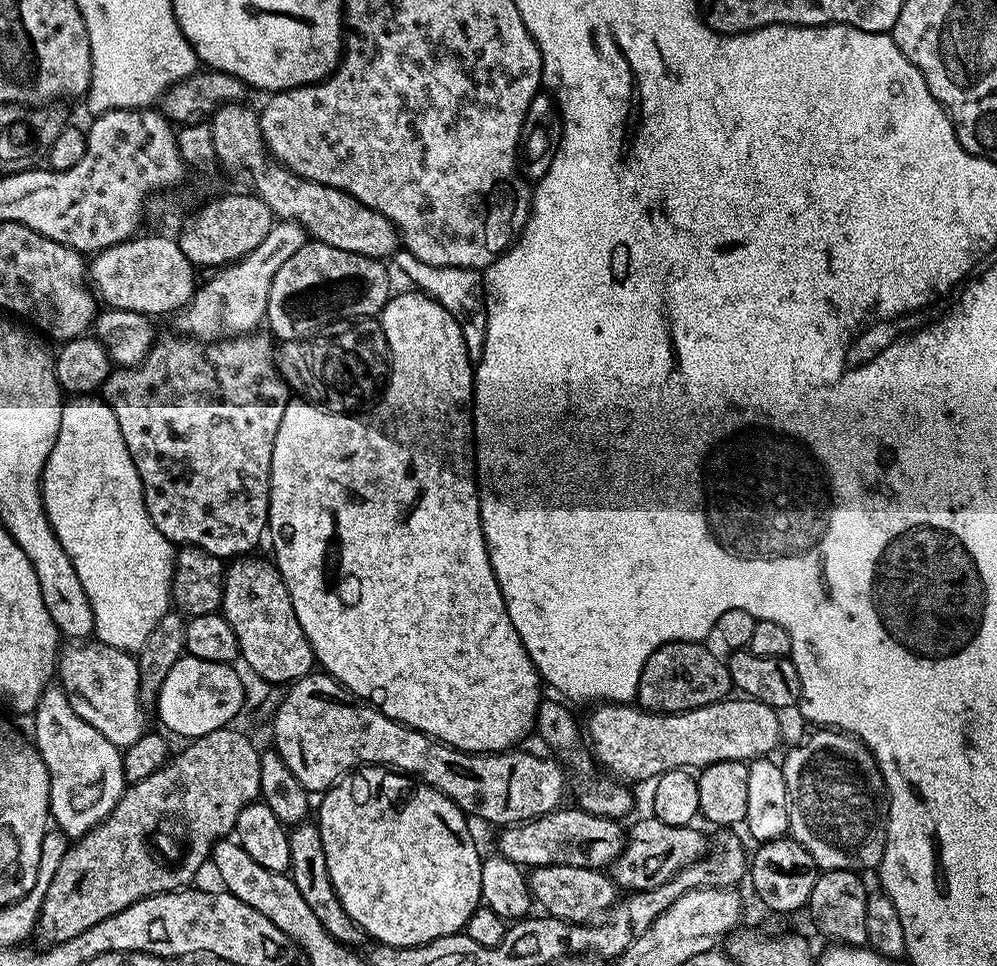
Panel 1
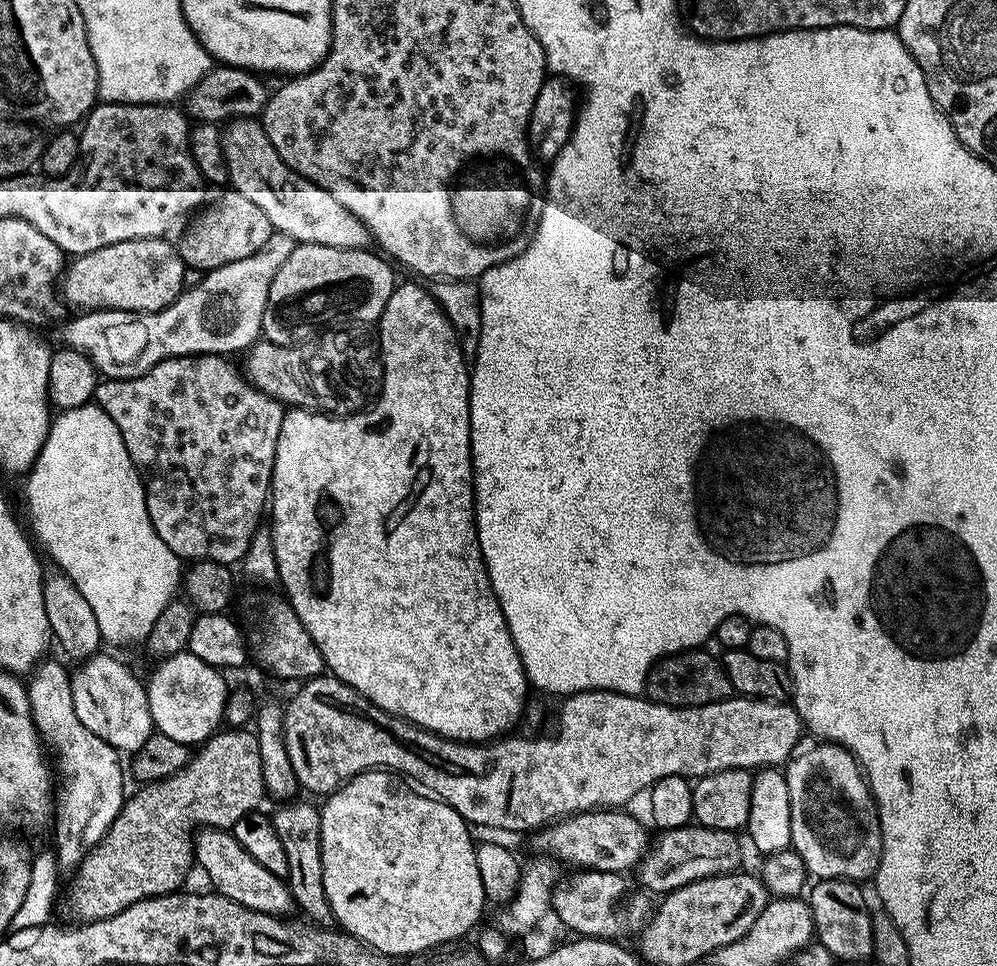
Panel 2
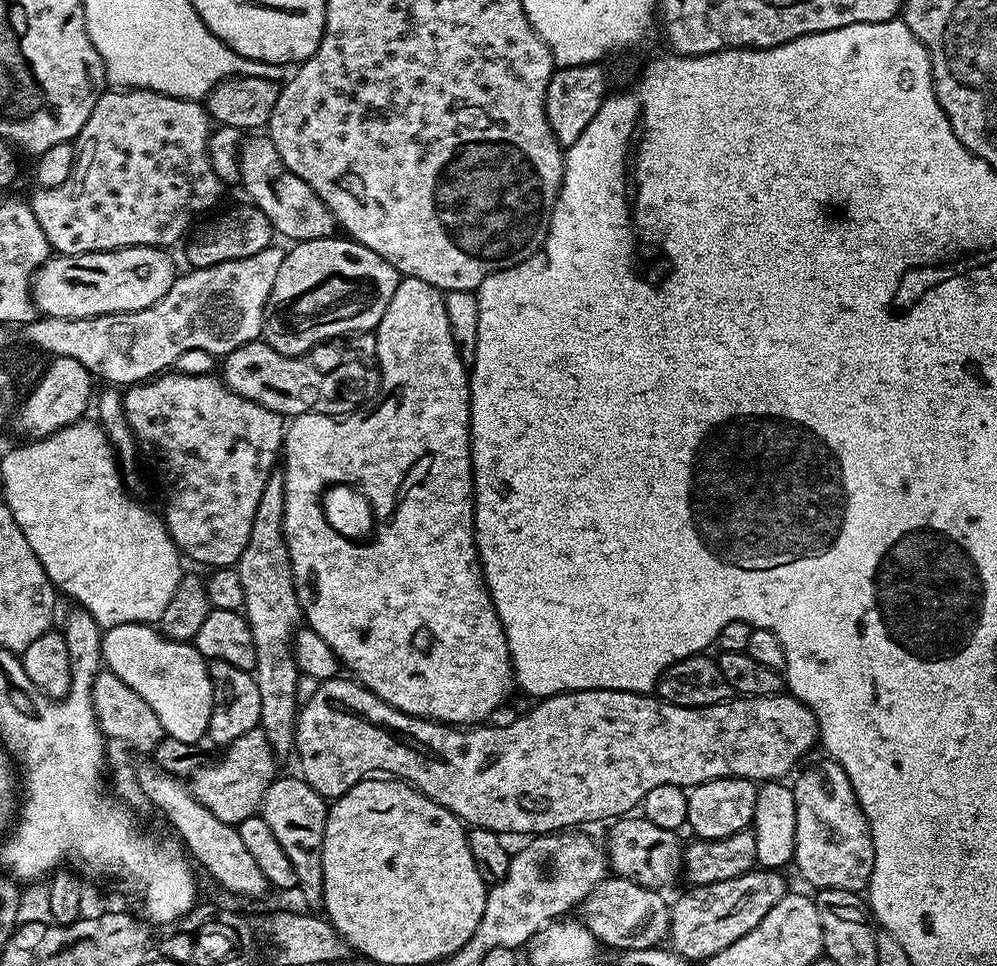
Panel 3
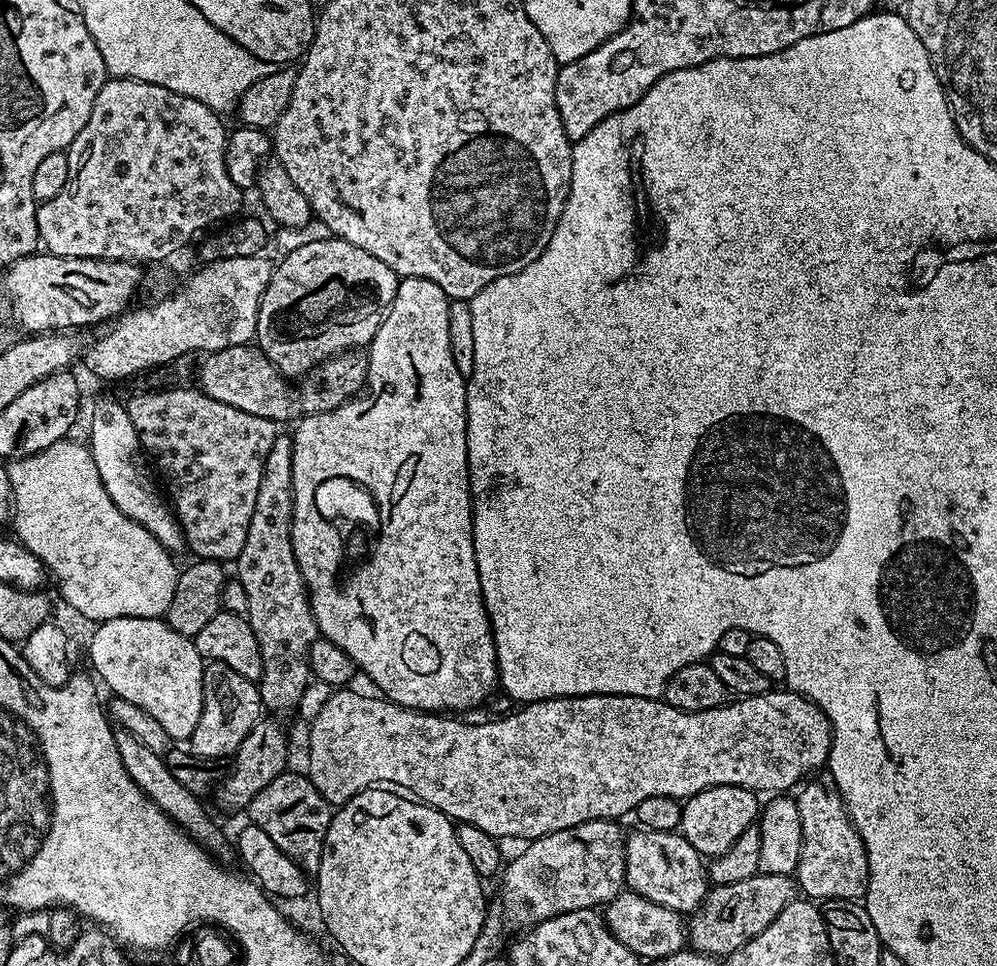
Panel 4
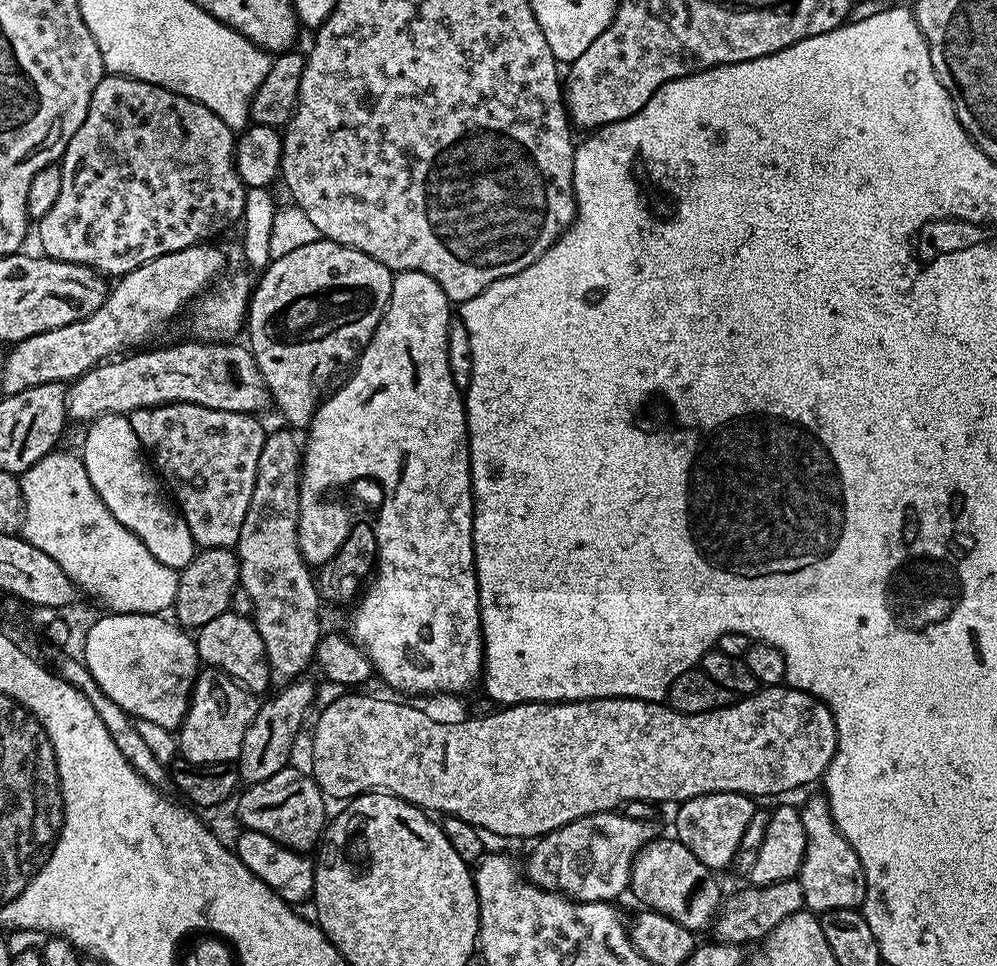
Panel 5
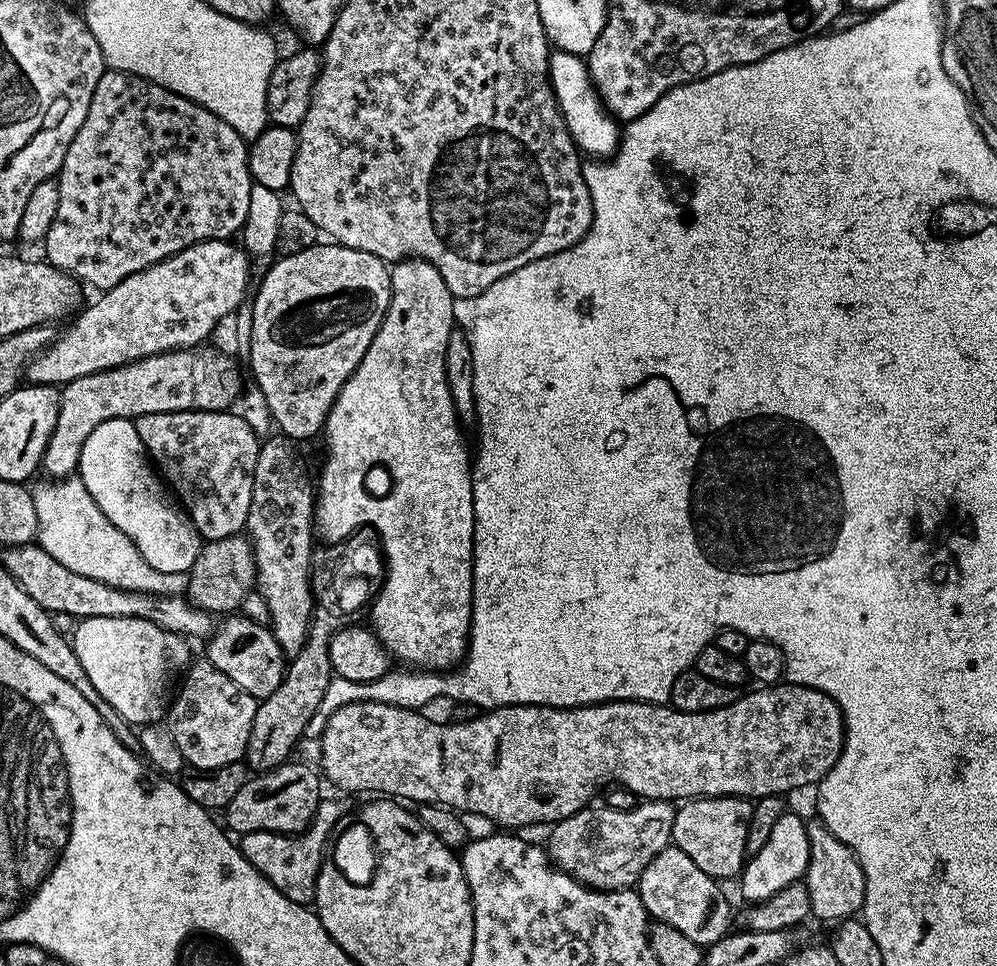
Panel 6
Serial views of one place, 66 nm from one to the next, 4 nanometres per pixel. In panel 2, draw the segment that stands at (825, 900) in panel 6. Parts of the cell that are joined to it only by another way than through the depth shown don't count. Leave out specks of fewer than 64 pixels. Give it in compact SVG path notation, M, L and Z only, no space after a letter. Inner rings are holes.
M816 742L809 752L802 752L787 761L784 772L786 786L790 786L791 847L802 858L809 877L816 880L871 881L880 865L882 834L880 816L876 813L876 800L859 762L851 752L844 749L843 744Z

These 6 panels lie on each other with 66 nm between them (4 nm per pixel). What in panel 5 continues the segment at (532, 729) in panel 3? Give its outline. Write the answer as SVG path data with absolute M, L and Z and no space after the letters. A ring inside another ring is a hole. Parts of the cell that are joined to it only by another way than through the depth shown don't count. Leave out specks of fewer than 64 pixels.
M764 686L753 692L751 696L737 699L735 702L729 704L727 708L719 708L706 714L690 714L689 716L681 712L675 712L674 709L668 707L667 703L664 702L657 702L655 700L631 700L629 696L615 696L614 698L602 698L601 700L566 700L563 702L509 704L501 707L489 716L476 714L473 720L456 720L453 724L447 724L444 720L435 720L434 717L427 716L422 709L415 708L412 704L399 704L396 700L379 700L376 696L352 695L356 694L339 696L334 702L330 702L330 706L319 709L318 715L320 717L317 718L316 729L312 732L312 768L310 767L310 775L316 781L316 784L320 787L325 797L332 799L333 796L334 799L340 800L339 802L347 802L354 796L361 796L364 792L371 792L373 790L391 792L392 795L400 796L403 800L408 800L412 804L416 804L419 808L427 810L429 813L437 814L436 812L440 812L439 814L443 814L444 816L457 816L458 818L462 818L462 822L470 822L475 828L479 828L485 833L493 832L496 836L532 836L531 838L539 838L547 834L547 832L558 830L562 826L566 826L583 816L598 814L599 812L615 812L621 806L625 806L632 800L645 800L649 802L656 802L656 800L676 800L675 802L683 802L685 800L692 800L695 796L705 796L711 792L740 792L744 796L751 796L753 798L761 798L760 796L780 796L783 792L792 792L795 788L802 787L803 784L812 784L815 780L817 783L823 777L829 762L832 761L832 755L836 749L836 727L834 726L834 718L830 714L828 707L822 701L814 699L810 694L787 686Z

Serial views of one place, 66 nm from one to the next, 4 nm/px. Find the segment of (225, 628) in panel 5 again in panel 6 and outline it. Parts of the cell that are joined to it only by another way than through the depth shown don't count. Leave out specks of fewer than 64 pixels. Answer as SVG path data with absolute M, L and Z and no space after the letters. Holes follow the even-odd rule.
M228 614L223 617L224 620L215 625L214 631L207 637L208 652L207 660L230 682L234 682L246 694L250 694L257 702L264 700L284 680L284 669L286 667L286 657L283 650L280 649L278 642L272 630L258 622L250 622L243 614Z

